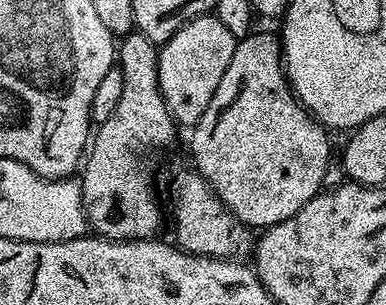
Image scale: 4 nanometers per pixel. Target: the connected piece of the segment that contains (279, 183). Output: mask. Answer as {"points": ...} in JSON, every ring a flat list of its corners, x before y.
{"points":[[256,30,254,33,247,35,245,38,236,42,233,49,233,61,229,62,229,69,225,69,225,77,221,77,221,85,217,85,217,89,213,93,213,97,209,101,209,105,205,109,205,113,201,113,201,117,193,124,195,131,191,135,191,155,195,158,193,163,194,170,199,172,200,177,211,186,217,193,217,197,224,203,235,218,248,229,266,229,277,225,281,221,285,221,289,217,293,217,293,213,297,213,297,209,301,209,308,201,318,195,323,187,323,178,325,177,327,166,333,161,331,155,331,143,327,140,329,136,328,128,318,123,310,113,296,99,295,94,291,91,291,86,287,84,287,73,283,70,281,62,281,43,278,38,275,39,267,31]]}

